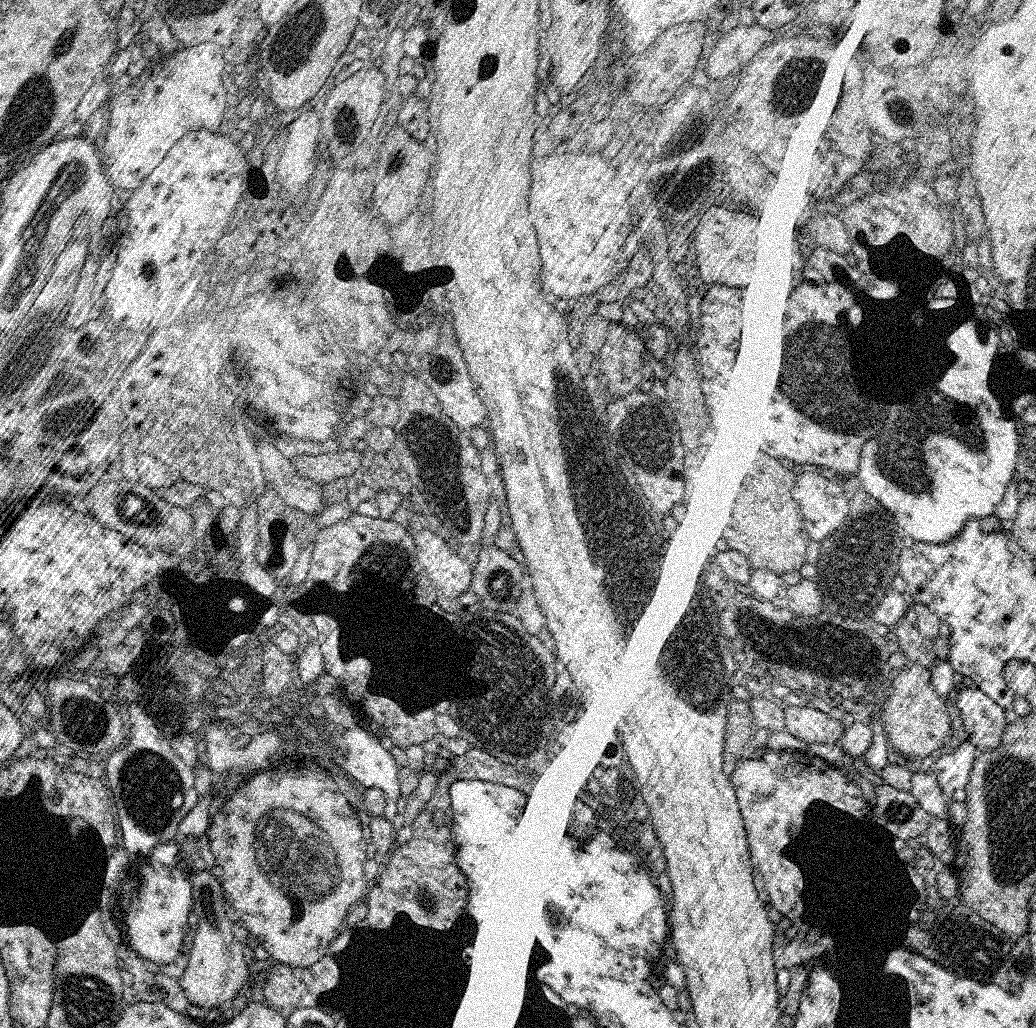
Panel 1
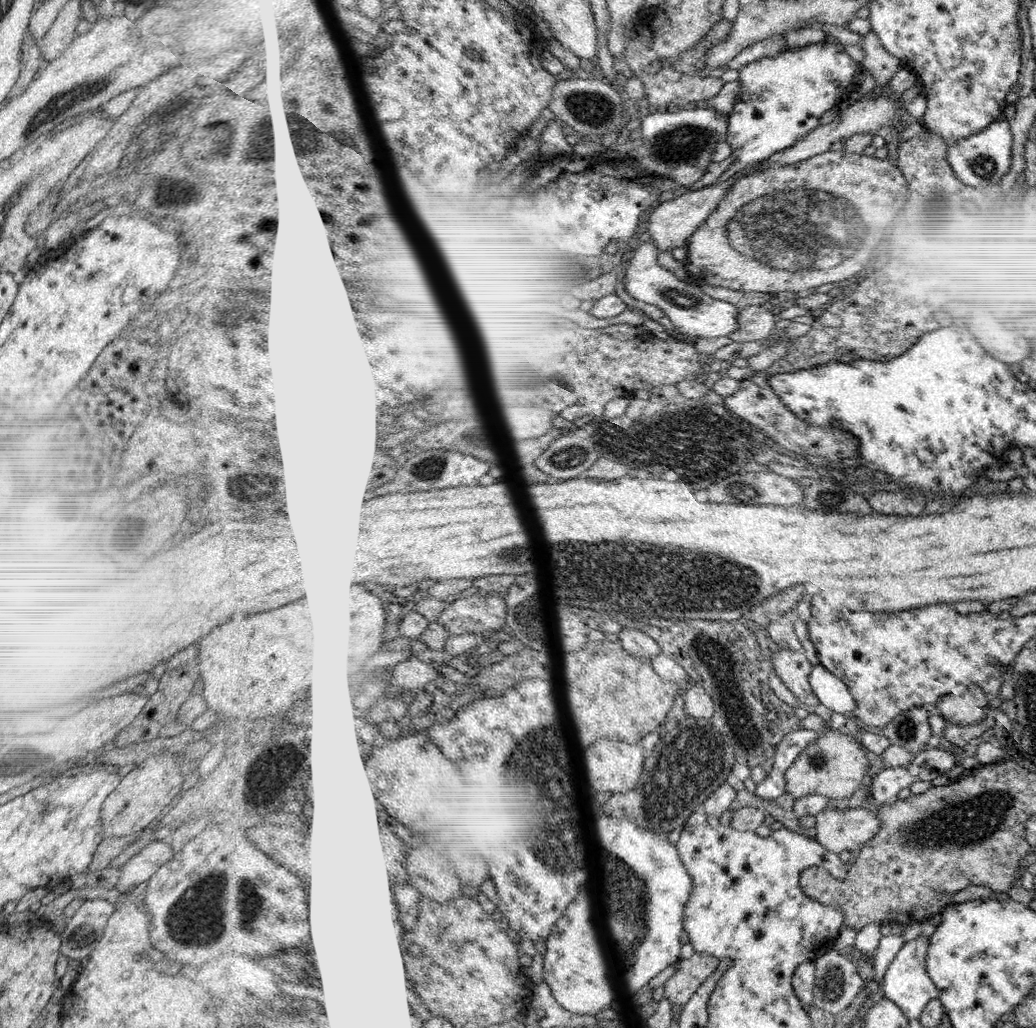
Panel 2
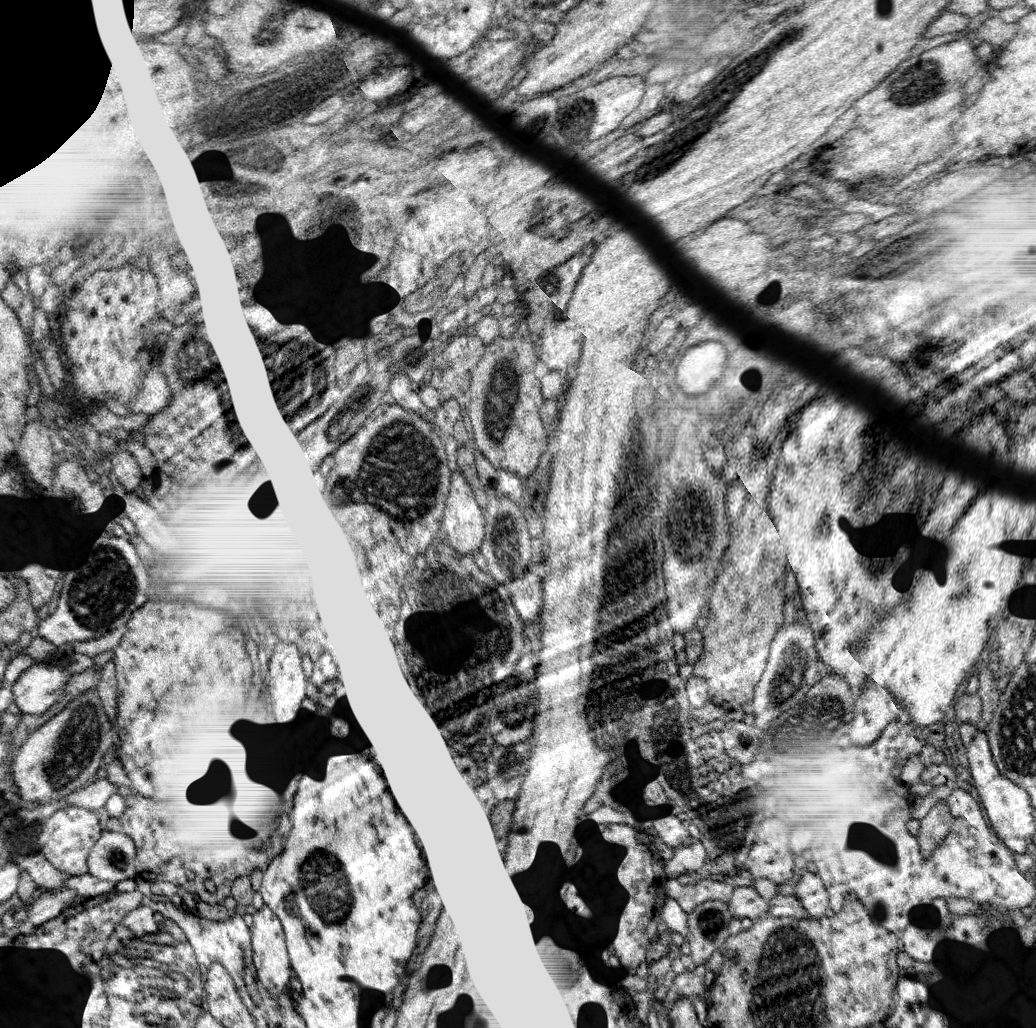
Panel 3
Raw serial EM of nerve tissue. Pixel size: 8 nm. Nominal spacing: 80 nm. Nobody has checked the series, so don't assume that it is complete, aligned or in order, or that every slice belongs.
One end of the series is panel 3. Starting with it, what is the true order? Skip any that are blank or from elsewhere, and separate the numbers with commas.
3, 1, 2

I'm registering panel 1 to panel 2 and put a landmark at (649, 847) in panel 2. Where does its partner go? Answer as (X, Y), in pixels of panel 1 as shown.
(901, 519)

